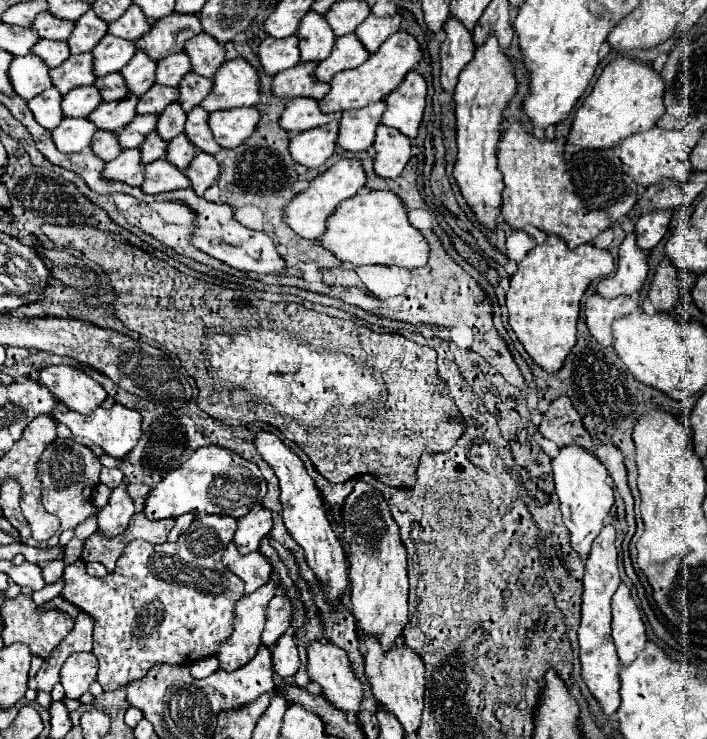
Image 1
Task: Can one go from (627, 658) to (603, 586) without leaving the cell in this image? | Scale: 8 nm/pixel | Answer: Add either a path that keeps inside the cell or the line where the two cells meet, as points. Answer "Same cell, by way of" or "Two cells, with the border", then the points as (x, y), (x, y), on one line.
Two cells, with the border (622, 583), (617, 588), (615, 594), (613, 594), (611, 600), (611, 638), (615, 643), (617, 656), (622, 667)

